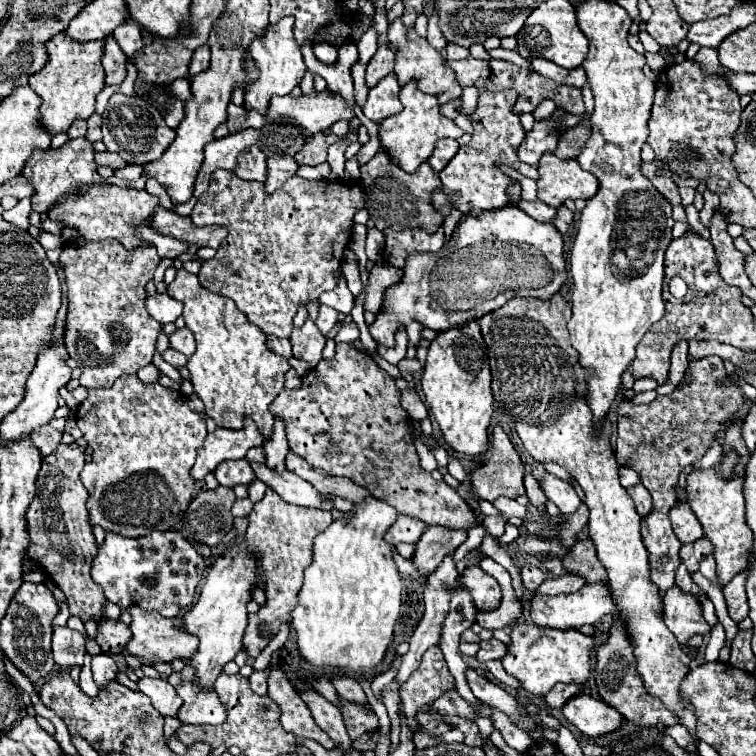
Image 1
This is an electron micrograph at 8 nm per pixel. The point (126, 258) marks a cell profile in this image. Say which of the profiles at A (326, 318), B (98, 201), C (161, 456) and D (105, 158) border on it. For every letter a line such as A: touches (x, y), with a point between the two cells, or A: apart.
A: apart
B: touches (110, 238)
C: touches (113, 383)
D: apart

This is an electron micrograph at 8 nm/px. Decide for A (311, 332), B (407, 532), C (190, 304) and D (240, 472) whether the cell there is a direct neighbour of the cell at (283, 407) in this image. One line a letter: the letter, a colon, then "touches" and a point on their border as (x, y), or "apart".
A: touches (316, 364)
B: touches (414, 517)
C: touches (272, 402)
D: apart

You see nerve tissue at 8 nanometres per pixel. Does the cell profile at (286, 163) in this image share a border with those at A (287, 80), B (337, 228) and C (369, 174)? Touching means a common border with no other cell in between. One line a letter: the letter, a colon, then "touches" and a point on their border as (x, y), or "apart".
A: apart
B: touches (279, 187)
C: apart

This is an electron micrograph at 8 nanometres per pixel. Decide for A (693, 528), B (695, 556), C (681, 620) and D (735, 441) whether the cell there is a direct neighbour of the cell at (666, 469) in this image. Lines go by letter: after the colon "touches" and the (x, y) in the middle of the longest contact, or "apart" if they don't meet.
A: touches (671, 524)
B: touches (679, 552)
C: touches (667, 589)
D: touches (730, 424)

